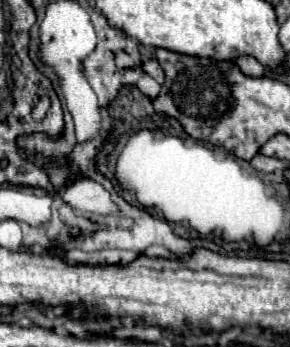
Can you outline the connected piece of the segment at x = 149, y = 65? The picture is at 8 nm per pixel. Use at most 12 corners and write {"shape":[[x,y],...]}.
{"shape":[[156,59],[142,65],[150,77],[164,83],[164,69]]}

